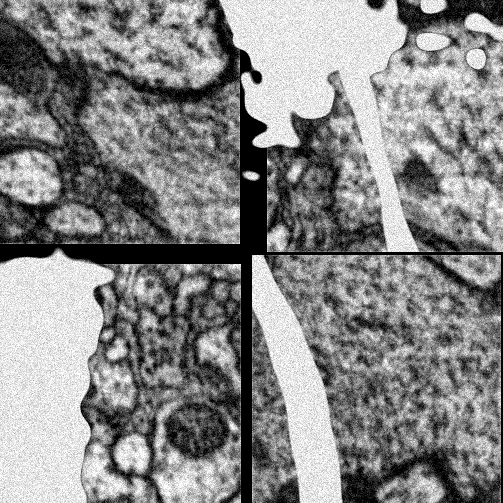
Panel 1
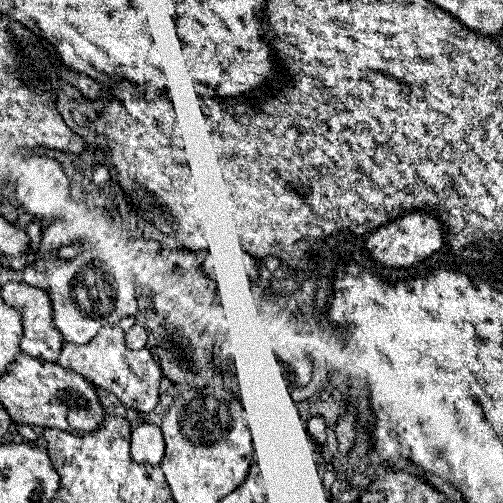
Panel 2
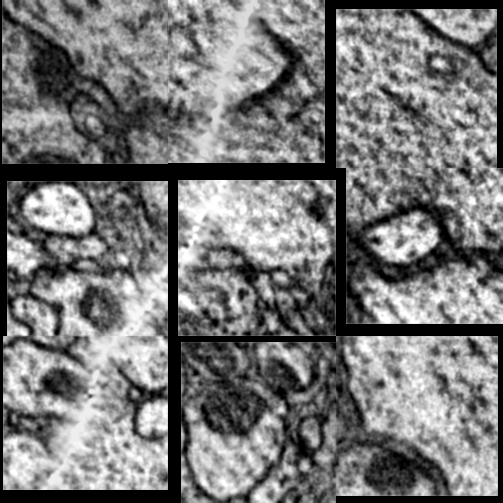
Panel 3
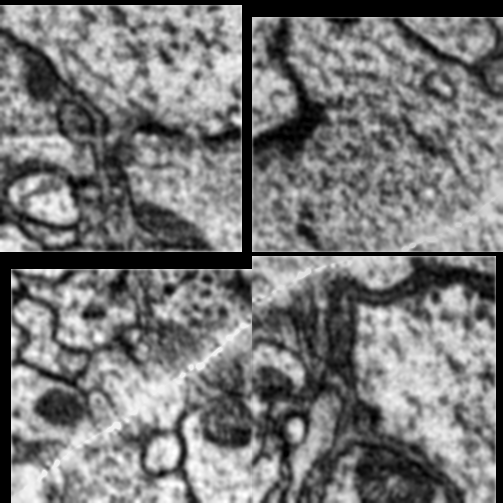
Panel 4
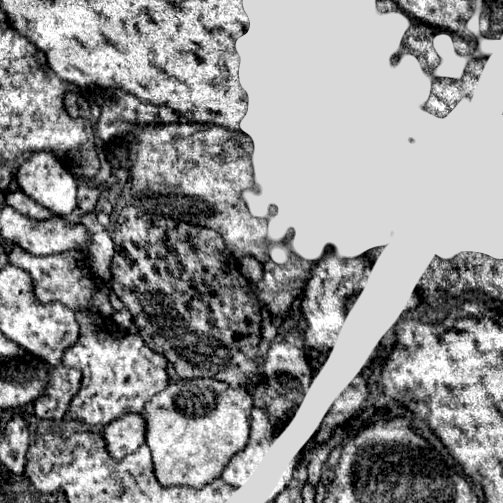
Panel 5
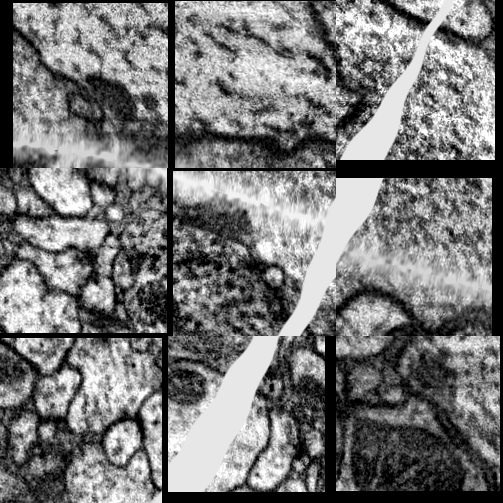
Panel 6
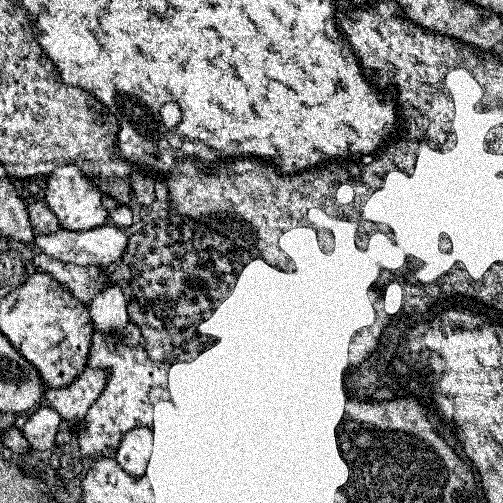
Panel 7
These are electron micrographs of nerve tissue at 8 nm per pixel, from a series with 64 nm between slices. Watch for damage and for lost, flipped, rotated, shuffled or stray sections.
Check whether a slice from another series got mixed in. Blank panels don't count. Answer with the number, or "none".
none

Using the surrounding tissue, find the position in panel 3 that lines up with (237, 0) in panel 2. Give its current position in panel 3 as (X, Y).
(224, 8)

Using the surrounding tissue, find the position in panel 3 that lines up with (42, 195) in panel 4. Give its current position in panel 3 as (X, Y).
(61, 207)

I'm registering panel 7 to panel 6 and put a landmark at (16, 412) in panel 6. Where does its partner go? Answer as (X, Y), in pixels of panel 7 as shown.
(31, 419)

